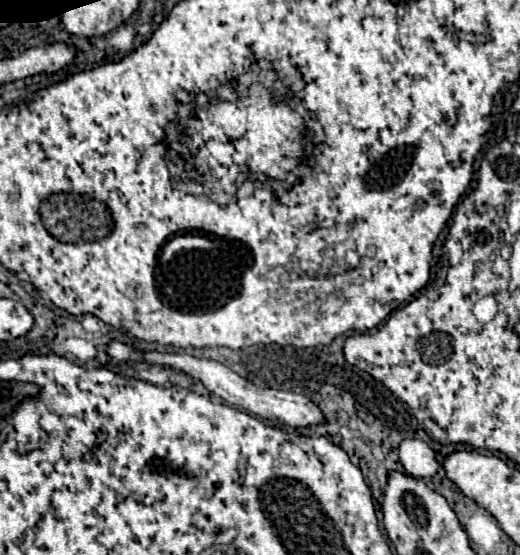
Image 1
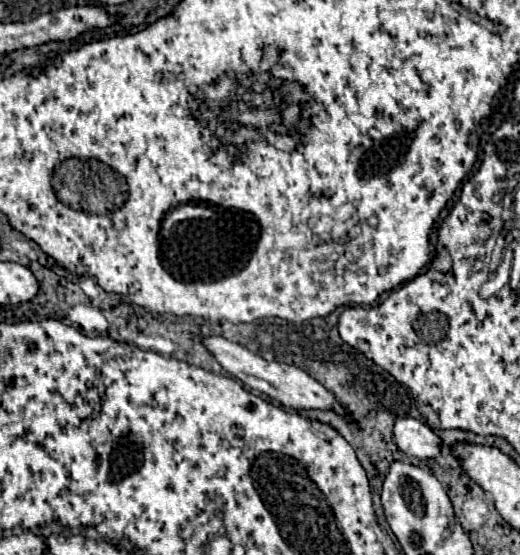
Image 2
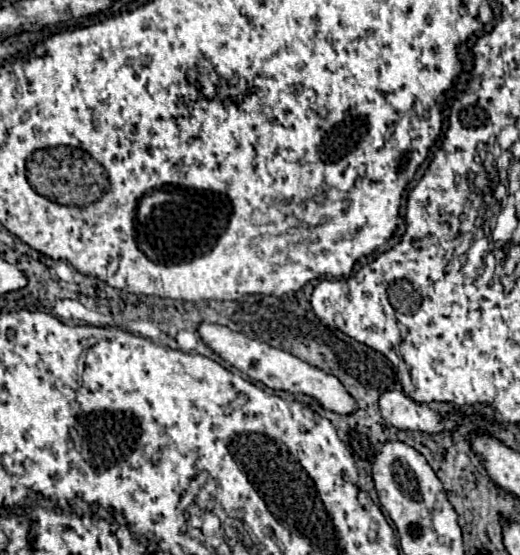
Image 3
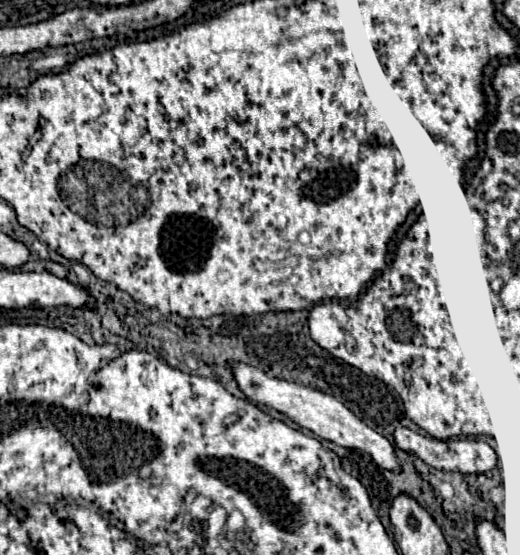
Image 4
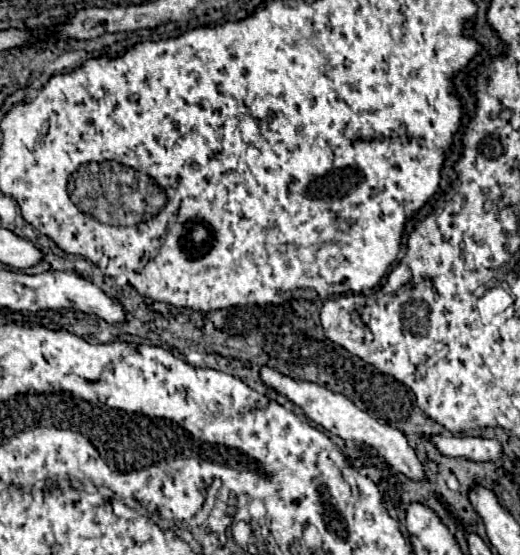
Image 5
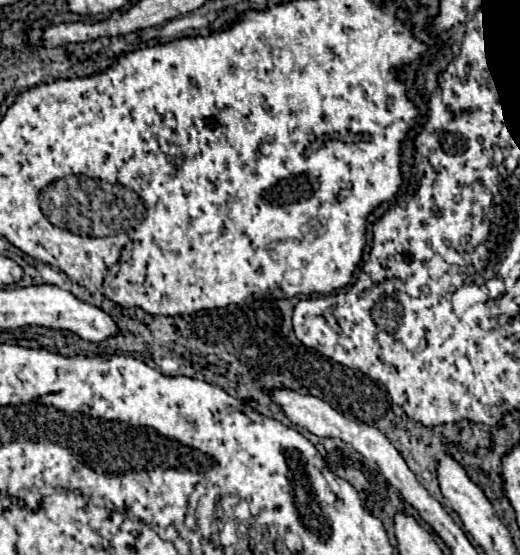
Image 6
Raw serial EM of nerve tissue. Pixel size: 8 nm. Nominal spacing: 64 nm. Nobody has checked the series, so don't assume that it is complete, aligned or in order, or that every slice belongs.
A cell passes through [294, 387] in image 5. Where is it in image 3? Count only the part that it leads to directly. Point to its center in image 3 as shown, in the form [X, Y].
[260, 361]

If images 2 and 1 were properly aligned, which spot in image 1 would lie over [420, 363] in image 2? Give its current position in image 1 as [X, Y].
[421, 383]

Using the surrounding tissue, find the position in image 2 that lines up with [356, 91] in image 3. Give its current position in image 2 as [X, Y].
[388, 117]

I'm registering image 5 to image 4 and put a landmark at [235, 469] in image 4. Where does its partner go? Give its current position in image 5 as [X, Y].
[253, 463]

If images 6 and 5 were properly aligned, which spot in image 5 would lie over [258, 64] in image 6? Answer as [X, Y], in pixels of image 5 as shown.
[295, 60]

